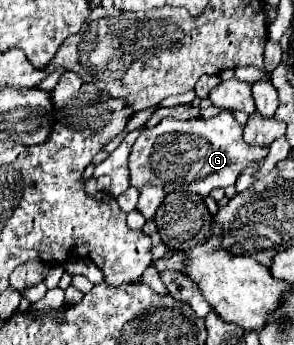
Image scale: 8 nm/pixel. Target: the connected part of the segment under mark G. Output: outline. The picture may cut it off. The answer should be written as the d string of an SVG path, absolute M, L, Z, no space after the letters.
M221 112L213 118L191 118L191 120L177 120L177 118L163 118L153 128L143 128L139 138L135 140L131 154L129 154L129 186L143 190L147 184L163 186L165 194L197 194L197 196L209 196L215 188L227 188L233 186L241 170L251 162L263 162L267 156L267 148L251 148L241 138L243 126L237 124L231 112Z

